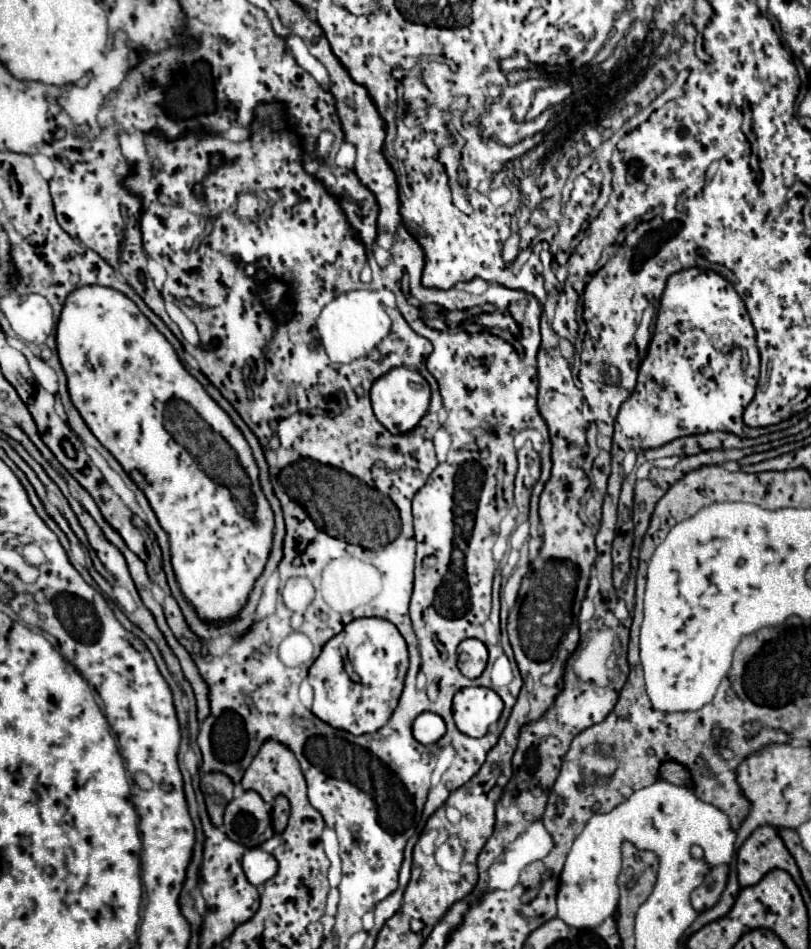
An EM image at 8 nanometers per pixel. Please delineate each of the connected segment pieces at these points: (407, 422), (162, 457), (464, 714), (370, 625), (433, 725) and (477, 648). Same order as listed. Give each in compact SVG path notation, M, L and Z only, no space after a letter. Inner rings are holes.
M393 368L385 376L377 378L373 388L371 388L371 402L373 402L373 412L377 420L391 432L391 434L403 434L413 430L419 420L427 414L429 410L429 398L431 398L431 388L427 380L409 368Z
M83 286L71 292L55 338L73 406L127 474L137 470L145 476L141 490L161 528L169 534L171 566L185 600L207 624L223 626L237 620L257 578L263 574L275 534L273 510L259 486L259 468L241 430L183 368L167 338L127 296L113 288ZM171 398L191 404L207 424L233 444L243 470L255 484L253 522L239 516L239 524L235 524L235 512L229 518L217 518L221 516L217 514L217 492L195 486L195 460L171 440L163 426L165 400Z
M461 688L453 698L453 718L457 728L471 736L485 736L487 728L499 720L503 700L491 688Z
M357 618L357 620L349 622L337 636L333 636L323 646L323 652L309 668L307 680L315 690L315 700L313 700L311 712L319 720L327 722L329 726L347 730L355 736L373 734L381 726L385 726L387 720L391 718L391 714L399 702L399 696L403 692L403 680L407 674L407 666L409 666L407 644L405 644L401 632L395 628L395 624L391 624L389 620L383 620L383 618Z
M423 712L413 722L413 736L421 744L435 744L445 734L445 722L433 712Z
M475 638L463 640L457 648L457 654L459 654L459 670L463 672L463 676L467 678L481 676L489 658L487 648L481 640L475 640Z

